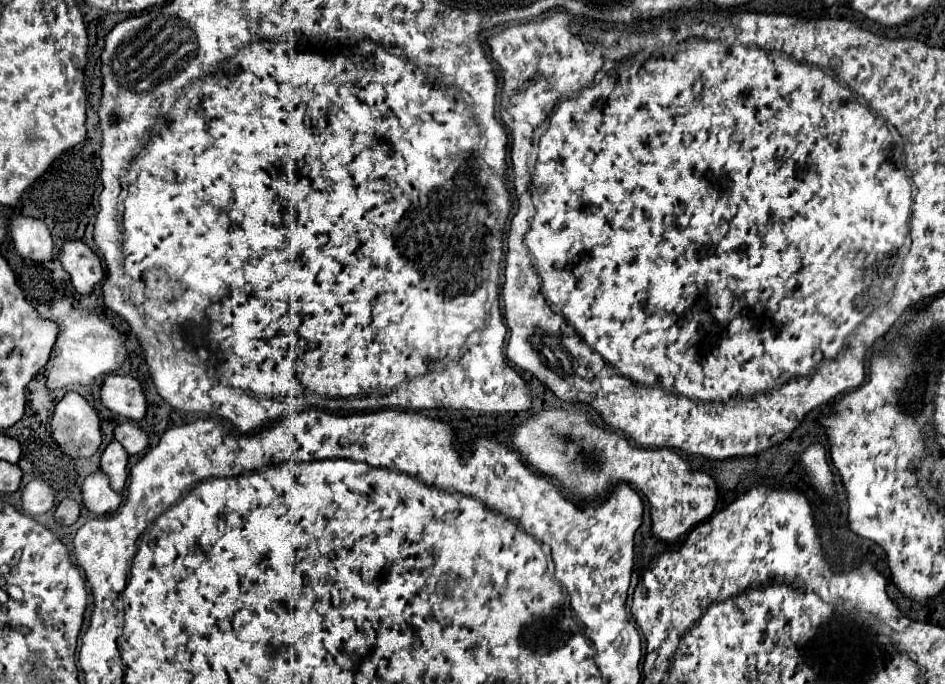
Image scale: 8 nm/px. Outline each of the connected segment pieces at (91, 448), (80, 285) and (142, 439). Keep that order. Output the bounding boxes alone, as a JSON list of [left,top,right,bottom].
[[51,391,101,457],[59,241,105,295],[115,423,149,455]]

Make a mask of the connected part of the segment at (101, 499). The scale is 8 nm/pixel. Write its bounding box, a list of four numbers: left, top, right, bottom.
[83,469,121,515]

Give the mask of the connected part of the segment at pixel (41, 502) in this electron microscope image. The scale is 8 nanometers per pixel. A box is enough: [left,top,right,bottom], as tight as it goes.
[21,479,55,515]

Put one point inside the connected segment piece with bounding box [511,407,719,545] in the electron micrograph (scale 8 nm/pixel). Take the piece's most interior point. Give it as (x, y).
(555, 441)

